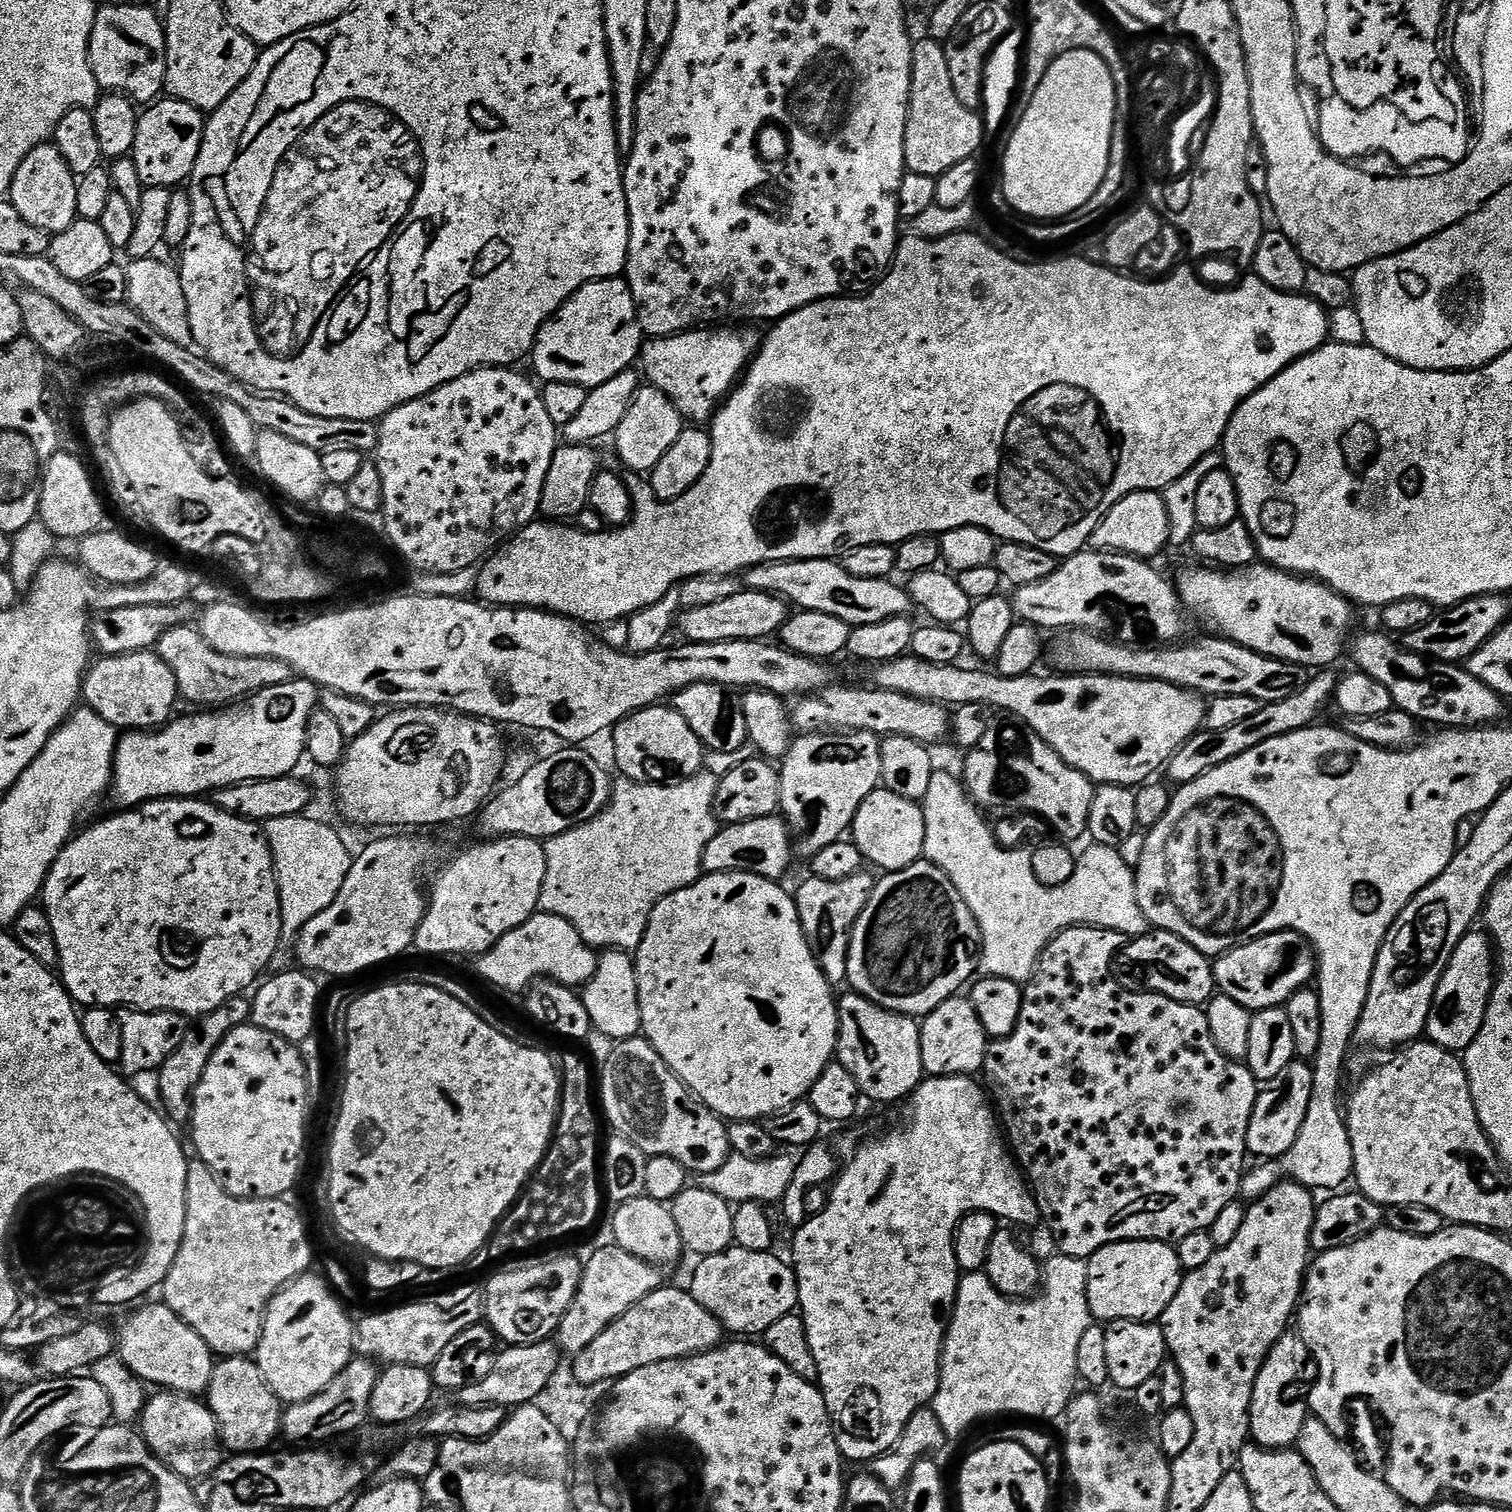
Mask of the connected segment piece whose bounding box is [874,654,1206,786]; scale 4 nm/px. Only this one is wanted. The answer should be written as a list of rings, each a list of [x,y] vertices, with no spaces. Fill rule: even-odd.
[[[905,654],[898,657],[896,660],[888,660],[884,664],[875,665],[876,680],[875,687],[885,688],[886,690],[894,690],[898,694],[910,694],[910,698],[922,698],[923,700],[932,700],[936,704],[945,706],[959,706],[961,704],[969,704],[970,702],[978,702],[985,704],[987,708],[999,710],[1001,713],[1011,714],[1015,719],[1020,720],[1026,726],[1030,726],[1030,730],[1034,730],[1034,734],[1038,734],[1038,738],[1042,738],[1047,744],[1052,747],[1056,753],[1072,768],[1087,776],[1092,781],[1093,785],[1101,784],[1122,784],[1125,786],[1139,786],[1145,782],[1151,781],[1152,776],[1156,771],[1163,769],[1169,758],[1178,751],[1183,744],[1201,731],[1204,722],[1204,713],[1206,711],[1205,697],[1191,692],[1188,688],[1179,688],[1173,684],[1167,684],[1161,680],[1138,680],[1134,676],[1105,676],[1103,674],[1056,674],[1060,676],[1048,676],[1043,680],[1037,674],[1029,674],[1018,677],[1004,677],[997,674],[995,671],[990,672],[967,672],[966,669],[960,668],[956,664],[931,664],[925,660],[919,660],[917,656]]]

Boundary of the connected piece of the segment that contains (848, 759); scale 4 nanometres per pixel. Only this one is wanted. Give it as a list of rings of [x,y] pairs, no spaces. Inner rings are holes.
[[[809,732],[793,739],[788,752],[779,765],[780,773],[780,807],[794,845],[794,852],[804,862],[810,862],[818,850],[830,846],[830,842],[838,842],[851,829],[854,818],[858,814],[858,806],[862,806],[865,798],[875,788],[881,787],[882,758],[880,757],[881,737],[873,732]]]

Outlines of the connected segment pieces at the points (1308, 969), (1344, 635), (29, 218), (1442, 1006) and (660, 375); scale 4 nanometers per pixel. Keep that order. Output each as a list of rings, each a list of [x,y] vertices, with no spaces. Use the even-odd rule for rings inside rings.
[[[1271,932],[1269,936],[1259,936],[1248,944],[1231,948],[1223,956],[1215,957],[1212,969],[1219,995],[1234,998],[1234,1002],[1246,1006],[1249,1012],[1255,1014],[1267,1008],[1281,1007],[1300,989],[1309,987],[1318,972],[1318,957],[1312,945],[1297,932]]]
[[[1257,562],[1251,568],[1241,568],[1239,570],[1217,570],[1212,566],[1196,566],[1200,568],[1192,568],[1189,572],[1184,572],[1180,576],[1180,581],[1175,581],[1174,587],[1180,597],[1181,605],[1189,613],[1192,612],[1201,620],[1202,623],[1212,623],[1217,628],[1219,635],[1226,640],[1233,640],[1236,644],[1242,645],[1244,648],[1254,650],[1263,656],[1272,656],[1276,660],[1285,660],[1286,662],[1294,662],[1295,664],[1303,664],[1309,669],[1316,670],[1321,666],[1332,666],[1332,663],[1339,658],[1340,655],[1345,655],[1346,645],[1349,643],[1350,637],[1353,635],[1352,629],[1352,611],[1354,605],[1352,601],[1347,600],[1345,596],[1339,596],[1333,588],[1327,584],[1321,584],[1320,581],[1311,578],[1305,578],[1300,574],[1284,572],[1281,568],[1273,568],[1272,565],[1263,562]]]
[[[55,143],[39,144],[26,158],[22,158],[22,166],[18,166],[18,174],[14,174],[14,182],[10,193],[10,202],[26,222],[32,226],[38,226],[40,230],[46,230],[49,234],[55,234],[66,230],[78,218],[78,190],[76,189],[77,177],[66,166],[66,158],[62,158],[62,150],[58,150]]]
[[[1479,931],[1466,933],[1454,954],[1450,954],[1450,962],[1438,982],[1438,990],[1430,1006],[1427,1039],[1447,1052],[1463,1053],[1470,1042],[1478,1038],[1478,1030],[1482,1030],[1482,1022],[1486,1018],[1488,1000],[1492,997],[1492,987],[1496,985],[1498,964],[1494,959],[1494,945],[1483,931]]]
[[[712,326],[707,330],[677,332],[675,336],[645,339],[638,357],[642,376],[651,387],[662,390],[680,411],[685,421],[704,426],[716,415],[717,408],[736,387],[752,363],[762,339],[755,327],[739,332],[736,326]]]

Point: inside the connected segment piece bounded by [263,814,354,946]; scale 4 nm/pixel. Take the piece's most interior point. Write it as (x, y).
(311, 859)

